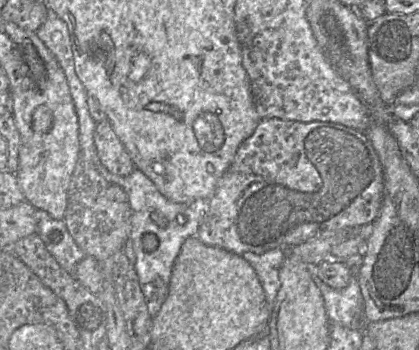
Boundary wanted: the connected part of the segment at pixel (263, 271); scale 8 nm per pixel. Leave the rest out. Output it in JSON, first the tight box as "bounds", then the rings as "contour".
{"bounds":[243,248,285,306],"contour":[[[275,248],[262,254],[246,252],[243,257],[256,271],[266,299],[272,306],[281,287],[280,268],[285,259],[284,248]]]}

